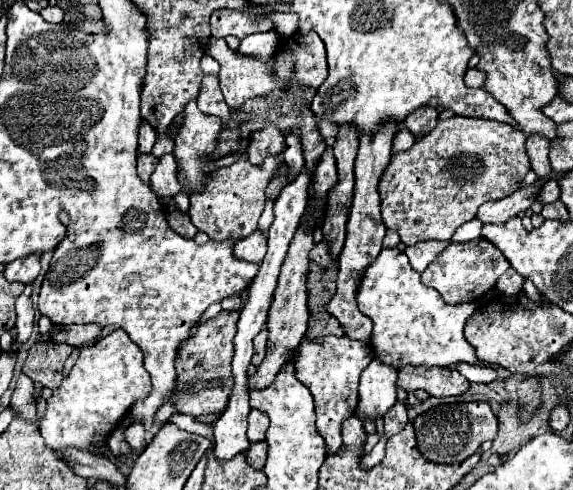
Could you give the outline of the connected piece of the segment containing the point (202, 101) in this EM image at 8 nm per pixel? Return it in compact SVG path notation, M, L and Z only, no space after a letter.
M209 74L203 78L201 92L197 96L197 104L203 114L217 116L217 118L221 118L223 124L229 122L229 106L223 100L223 94L219 88L219 78L215 74Z

